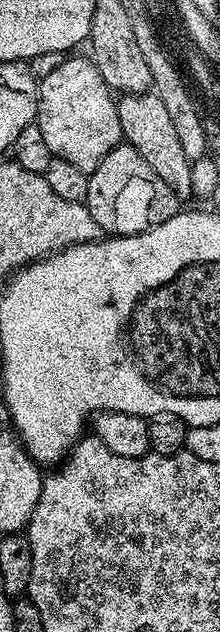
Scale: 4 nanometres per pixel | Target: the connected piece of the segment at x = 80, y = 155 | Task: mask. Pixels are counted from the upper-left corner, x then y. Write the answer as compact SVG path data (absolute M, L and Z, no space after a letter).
M67 57L46 79L40 80L35 122L54 159L71 161L71 165L87 172L94 171L123 139L117 99L89 57Z

